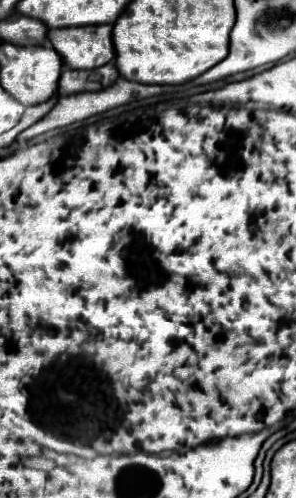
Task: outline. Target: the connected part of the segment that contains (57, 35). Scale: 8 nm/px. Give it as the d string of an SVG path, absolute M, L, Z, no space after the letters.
M112 25L50 29L48 39L70 69L96 69L114 59Z

